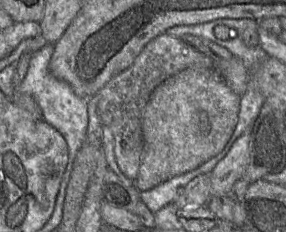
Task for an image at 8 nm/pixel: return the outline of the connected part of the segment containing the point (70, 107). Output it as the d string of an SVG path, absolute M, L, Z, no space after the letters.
M46 44L32 54L29 65L16 93L28 94L34 98L42 112L42 119L54 127L65 139L68 146L68 164L58 191L60 197L66 196L66 188L74 167L76 155L85 141L88 126L87 98L74 93L70 85L56 78L49 71L48 65L53 53L53 45Z

